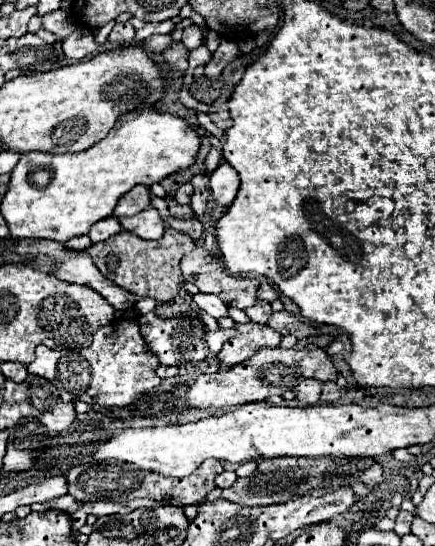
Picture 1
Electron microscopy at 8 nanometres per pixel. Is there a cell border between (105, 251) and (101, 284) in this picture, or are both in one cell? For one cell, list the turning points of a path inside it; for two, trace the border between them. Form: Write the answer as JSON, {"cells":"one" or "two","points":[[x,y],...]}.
{"cells":"two","points":[[86,251],[90,255],[91,261],[94,261],[96,268],[108,280],[120,286],[120,288],[141,297]]}

